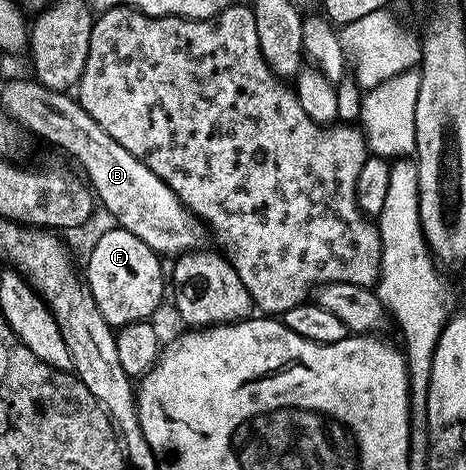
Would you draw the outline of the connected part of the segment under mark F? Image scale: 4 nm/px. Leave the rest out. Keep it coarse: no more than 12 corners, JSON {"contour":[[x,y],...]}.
{"contour":[[106,230],[84,277],[108,324],[153,319],[163,259],[132,232]]}

